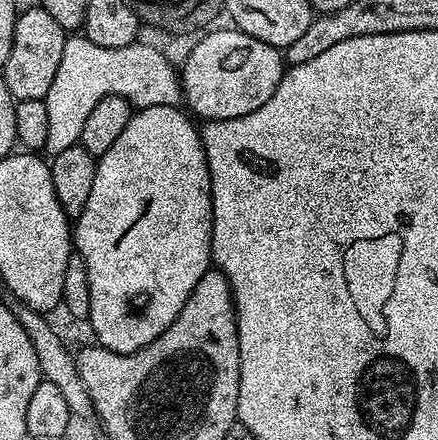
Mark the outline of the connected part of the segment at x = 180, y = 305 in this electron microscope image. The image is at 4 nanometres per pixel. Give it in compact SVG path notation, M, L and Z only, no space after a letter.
M143 107L131 114L116 142L97 156L92 190L72 227L72 247L84 257L86 266L90 290L88 326L94 330L95 340L110 351L132 353L156 341L184 309L196 281L211 270L212 185L202 136L193 122L178 107Z

